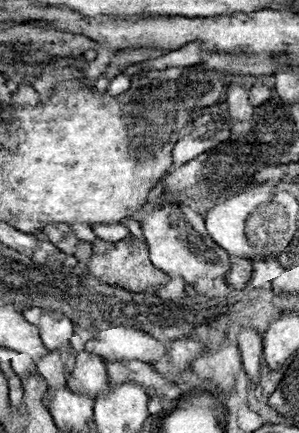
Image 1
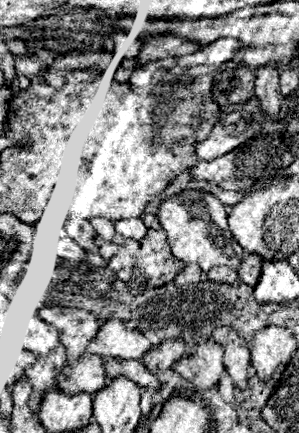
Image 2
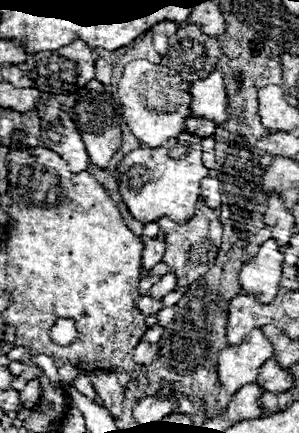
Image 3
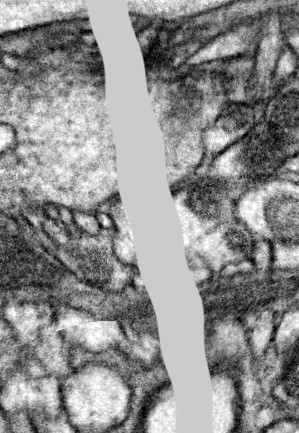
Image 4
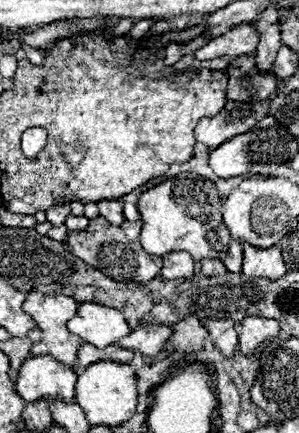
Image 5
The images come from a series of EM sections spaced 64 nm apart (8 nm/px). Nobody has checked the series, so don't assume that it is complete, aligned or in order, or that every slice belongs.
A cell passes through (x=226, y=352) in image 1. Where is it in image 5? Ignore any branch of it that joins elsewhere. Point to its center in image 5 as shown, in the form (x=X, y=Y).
(x=190, y=335)

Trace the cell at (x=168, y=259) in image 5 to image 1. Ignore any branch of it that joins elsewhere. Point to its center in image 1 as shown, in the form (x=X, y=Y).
(x=175, y=290)

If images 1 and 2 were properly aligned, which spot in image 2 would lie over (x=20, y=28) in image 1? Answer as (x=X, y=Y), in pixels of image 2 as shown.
(x=33, y=23)

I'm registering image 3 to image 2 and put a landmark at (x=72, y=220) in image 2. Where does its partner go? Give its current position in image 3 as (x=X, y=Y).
(x=142, y=305)

